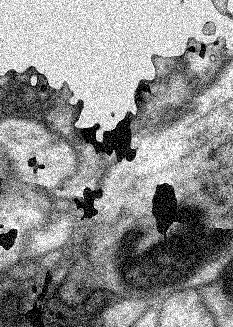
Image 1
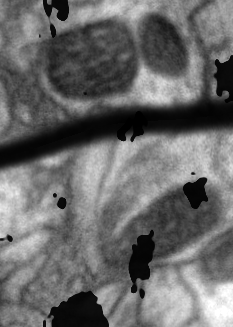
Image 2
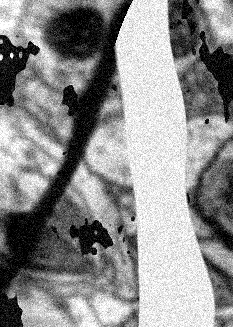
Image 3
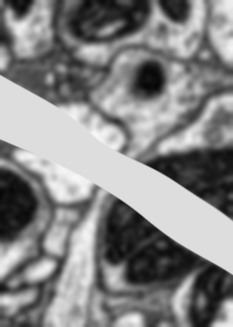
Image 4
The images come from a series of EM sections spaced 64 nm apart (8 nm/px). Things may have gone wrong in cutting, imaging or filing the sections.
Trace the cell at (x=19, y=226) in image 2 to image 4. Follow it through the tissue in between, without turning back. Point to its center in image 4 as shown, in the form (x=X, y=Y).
(x=56, y=241)

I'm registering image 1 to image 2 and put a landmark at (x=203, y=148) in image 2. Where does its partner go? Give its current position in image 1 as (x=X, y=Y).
(x=193, y=178)

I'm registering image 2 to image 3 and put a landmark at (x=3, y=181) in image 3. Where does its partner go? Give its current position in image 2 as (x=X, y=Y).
(x=229, y=135)

